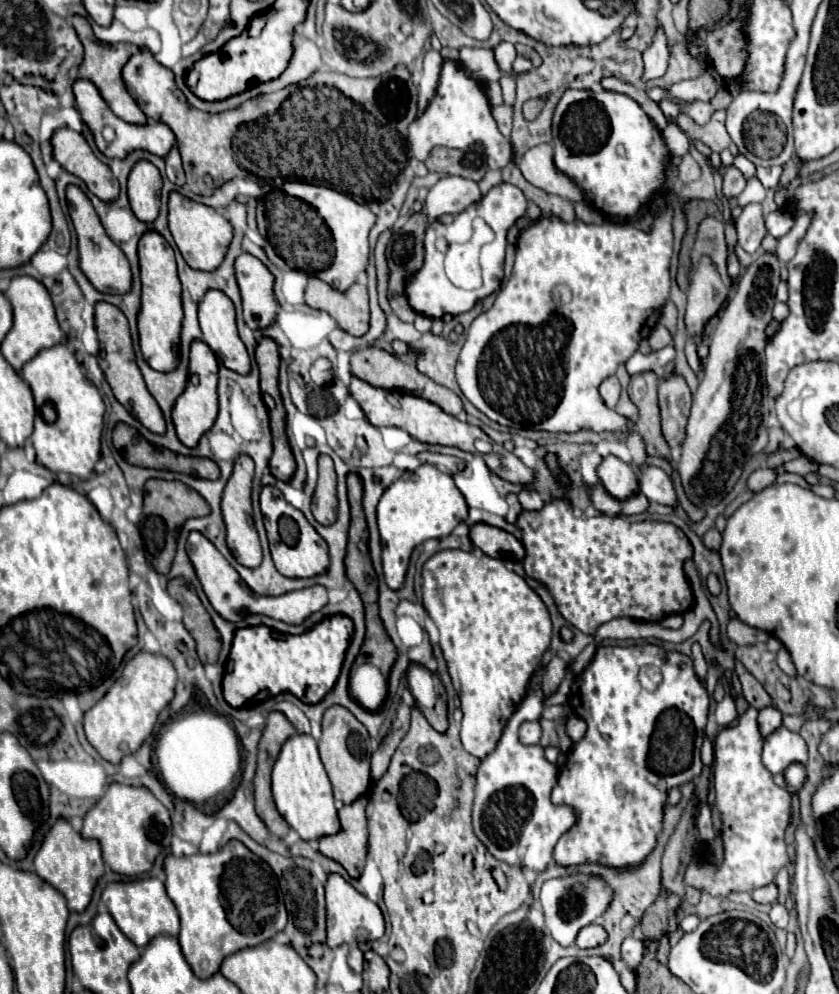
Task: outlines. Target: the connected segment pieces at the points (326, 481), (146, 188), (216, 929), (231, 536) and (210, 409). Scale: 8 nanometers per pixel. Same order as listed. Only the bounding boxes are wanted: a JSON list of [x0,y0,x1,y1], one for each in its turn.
[[312,456,338,526],[128,160,162,224],[164,840,288,978],[222,456,262,568],[172,342,218,448]]

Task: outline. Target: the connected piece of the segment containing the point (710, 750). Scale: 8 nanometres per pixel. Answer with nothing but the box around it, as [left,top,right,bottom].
[700,738,714,767]

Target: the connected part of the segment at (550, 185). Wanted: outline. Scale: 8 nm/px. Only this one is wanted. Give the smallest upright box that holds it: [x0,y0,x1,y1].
[518,144,582,198]

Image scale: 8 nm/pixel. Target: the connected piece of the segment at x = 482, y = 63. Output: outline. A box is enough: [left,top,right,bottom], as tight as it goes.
[460,48,502,84]

